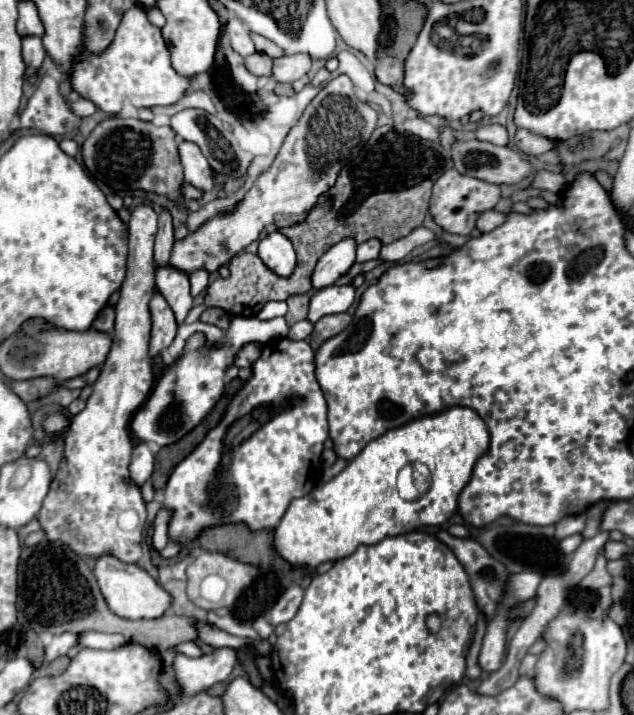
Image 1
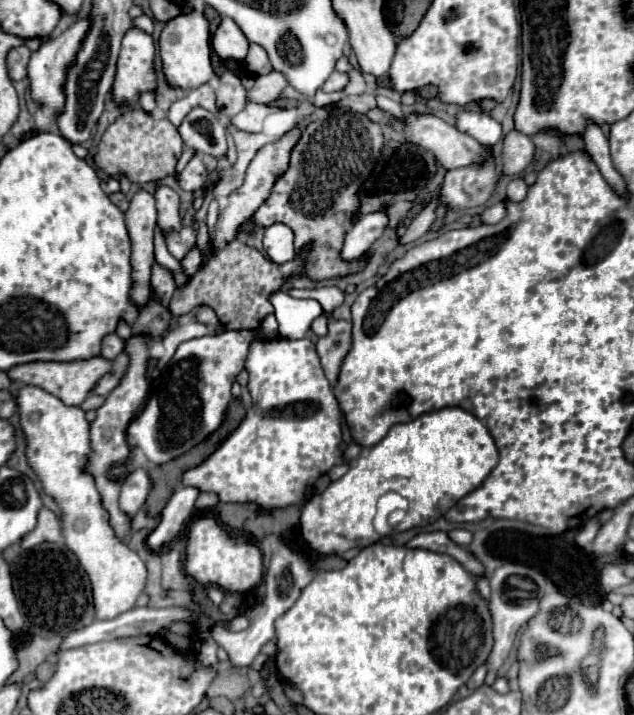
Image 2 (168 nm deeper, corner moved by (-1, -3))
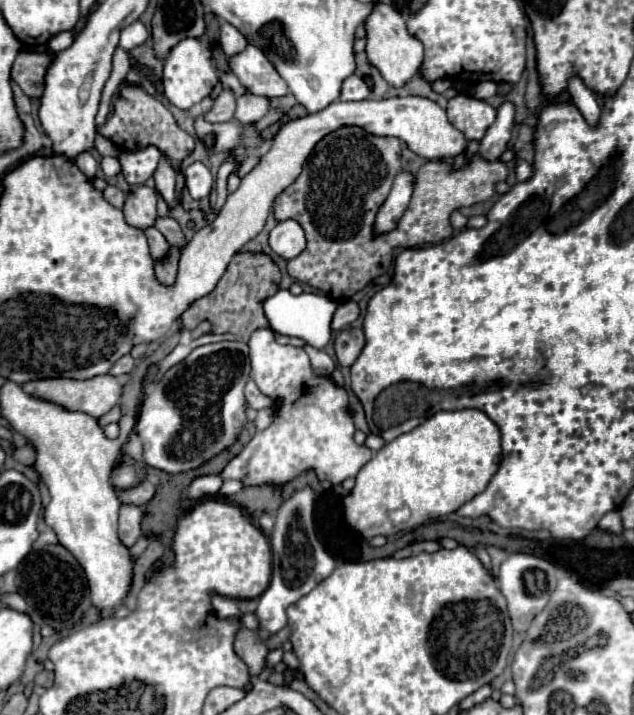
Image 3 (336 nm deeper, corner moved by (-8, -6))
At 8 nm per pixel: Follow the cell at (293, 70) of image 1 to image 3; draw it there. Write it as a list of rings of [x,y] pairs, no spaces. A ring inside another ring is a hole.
[[[244,94],[236,100],[236,112],[234,112],[234,120],[240,124],[252,124],[256,120],[260,120],[266,112],[268,112],[268,98],[262,96],[254,96],[254,94]]]

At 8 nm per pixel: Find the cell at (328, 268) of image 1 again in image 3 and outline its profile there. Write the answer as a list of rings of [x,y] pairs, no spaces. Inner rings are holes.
[[[400,172],[394,178],[394,186],[392,186],[386,202],[382,204],[382,208],[376,214],[374,230],[378,234],[394,230],[394,226],[402,218],[404,210],[408,208],[408,202],[410,202],[410,196],[412,196],[412,188],[414,188],[414,176],[410,172]]]

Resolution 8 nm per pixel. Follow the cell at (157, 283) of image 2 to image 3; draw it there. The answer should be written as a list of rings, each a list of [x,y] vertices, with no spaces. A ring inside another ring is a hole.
[[[154,226],[146,228],[146,230],[144,230],[144,234],[146,234],[146,238],[148,238],[150,254],[152,254],[152,258],[154,258],[154,260],[162,258],[162,254],[166,254],[166,250],[170,250],[170,244],[166,242],[166,238],[164,238],[164,236],[154,228]]]

